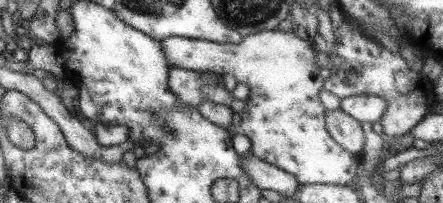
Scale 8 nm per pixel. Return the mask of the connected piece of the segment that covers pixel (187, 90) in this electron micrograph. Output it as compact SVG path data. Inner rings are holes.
M171 67L169 89L182 104L194 108L203 102L213 102L230 108L235 100L233 93L225 90L223 76L216 76L210 71L197 73Z

